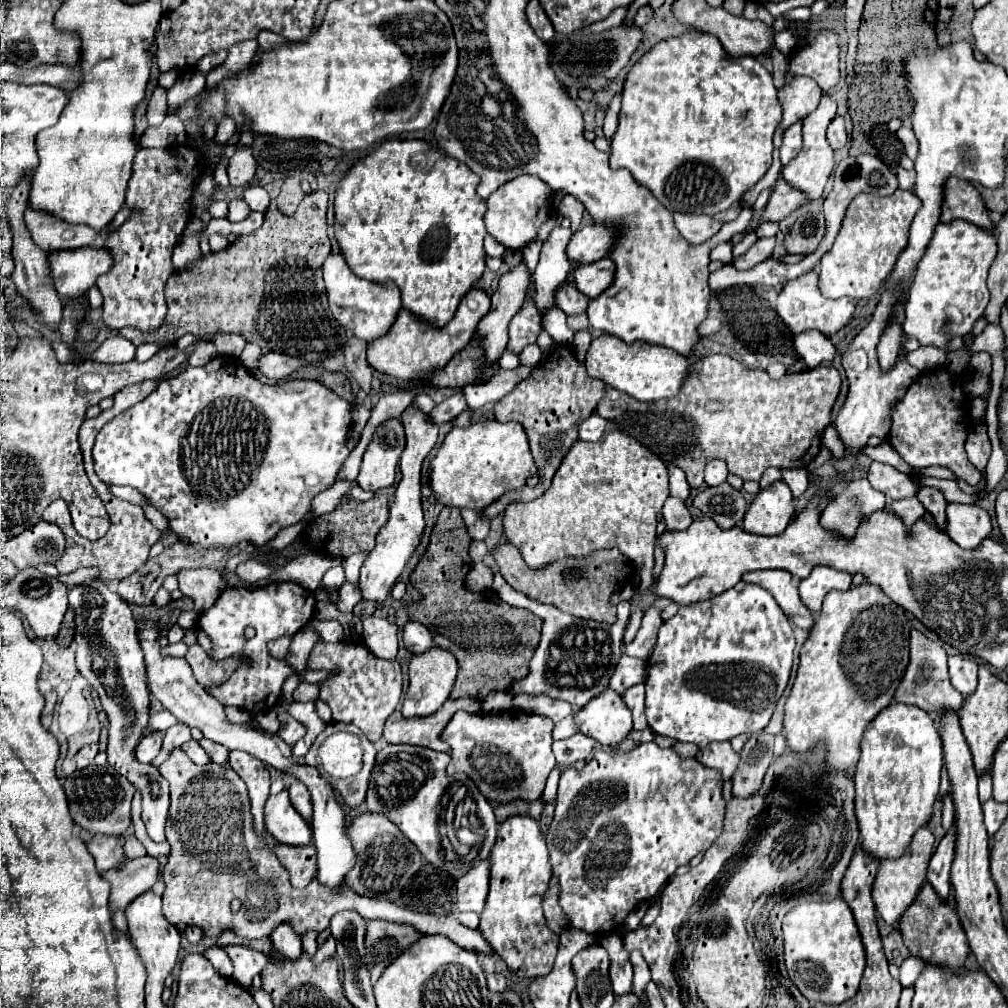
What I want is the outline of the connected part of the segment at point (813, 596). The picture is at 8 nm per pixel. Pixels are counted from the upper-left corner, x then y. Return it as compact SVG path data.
M818 565L812 569L808 579L800 581L800 599L812 611L818 613L822 607L822 599L828 591L850 589L852 575L846 571L838 571L826 565Z

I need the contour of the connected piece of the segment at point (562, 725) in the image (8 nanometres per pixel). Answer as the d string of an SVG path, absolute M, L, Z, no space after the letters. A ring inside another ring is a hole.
M562 719L562 721L556 721L554 723L554 739L562 739L564 735L574 735L578 733L578 729L574 727L574 721L572 719Z

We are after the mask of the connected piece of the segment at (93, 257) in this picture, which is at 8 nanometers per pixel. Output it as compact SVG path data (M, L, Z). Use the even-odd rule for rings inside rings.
M78 247L70 251L56 251L50 255L50 269L52 269L52 281L62 299L74 299L82 297L98 279L98 275L104 275L112 267L112 259L108 249L96 249L96 247Z

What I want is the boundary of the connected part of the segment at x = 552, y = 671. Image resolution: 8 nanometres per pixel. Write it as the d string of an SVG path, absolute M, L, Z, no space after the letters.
M498 571L494 573L492 589L508 605L524 607L544 619L542 639L530 661L530 673L510 687L510 695L518 695L518 693L548 695L552 699L570 703L574 709L580 709L590 699L594 699L594 695L600 695L602 691L608 689L608 681L614 673L614 667L618 665L618 659L622 657L622 647L624 647L622 639L624 639L626 623L630 617L630 599L620 601L618 621L614 625L606 625L606 623L598 623L598 621L580 619L576 615L558 611L556 607L542 605L534 599L528 599L526 595L514 591Z

